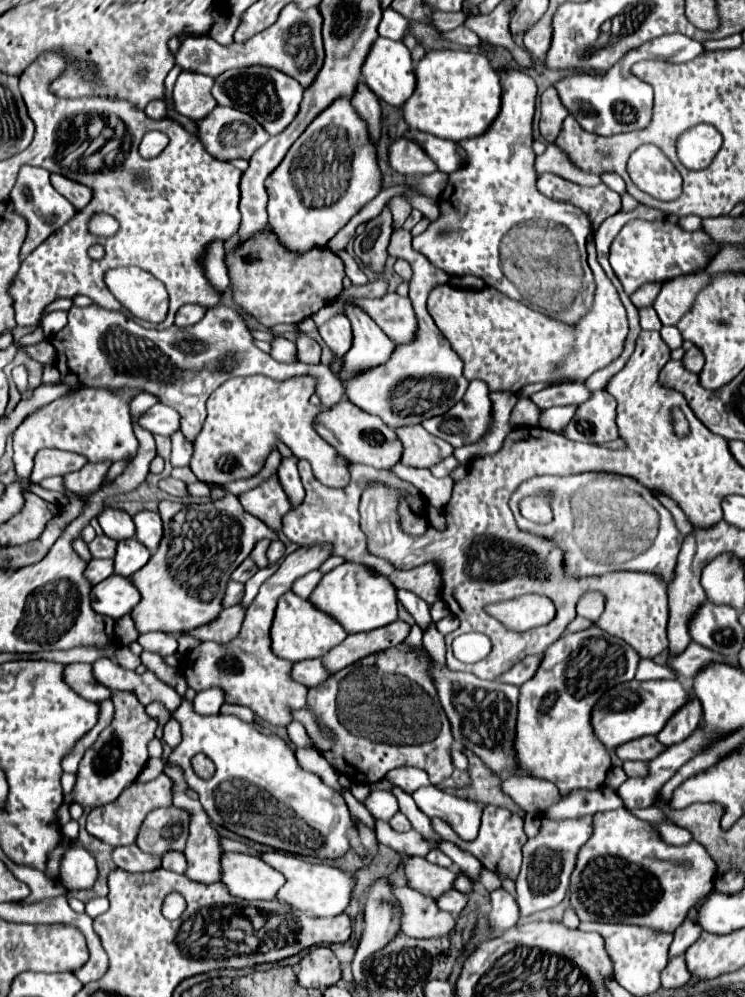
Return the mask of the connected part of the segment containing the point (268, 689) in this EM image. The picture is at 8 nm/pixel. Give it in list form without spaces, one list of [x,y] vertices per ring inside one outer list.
[[[327,542],[313,544],[313,546],[299,546],[295,552],[287,554],[281,562],[281,568],[259,588],[259,594],[247,608],[241,634],[235,640],[227,644],[203,642],[201,646],[197,646],[195,650],[183,656],[181,670],[187,678],[187,684],[195,688],[195,692],[207,690],[211,686],[219,686],[225,690],[225,702],[247,706],[259,718],[275,726],[287,726],[291,722],[291,710],[301,710],[307,706],[309,688],[291,680],[293,662],[273,654],[269,628],[281,594],[289,592],[297,578],[305,576],[311,570],[317,570],[329,556],[331,556],[331,544]]]

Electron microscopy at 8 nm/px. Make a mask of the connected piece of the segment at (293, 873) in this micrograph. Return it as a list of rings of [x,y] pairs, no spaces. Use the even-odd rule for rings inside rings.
[[[271,850],[263,854],[263,860],[271,866],[275,866],[281,874],[285,874],[287,882],[279,890],[277,898],[295,908],[299,908],[305,914],[315,916],[335,916],[343,914],[345,908],[351,902],[351,892],[355,888],[355,876],[347,876],[343,870],[325,863],[325,861],[314,860],[283,850]]]

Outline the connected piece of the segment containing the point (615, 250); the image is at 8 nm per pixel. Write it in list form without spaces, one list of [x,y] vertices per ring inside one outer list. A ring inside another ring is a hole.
[[[631,220],[621,228],[617,238],[613,240],[609,262],[615,276],[621,280],[623,290],[631,296],[643,284],[649,282],[663,284],[677,276],[689,276],[707,268],[715,252],[725,246],[729,244],[713,240],[705,230],[685,232],[677,224],[671,224],[667,220],[659,220],[659,222]]]

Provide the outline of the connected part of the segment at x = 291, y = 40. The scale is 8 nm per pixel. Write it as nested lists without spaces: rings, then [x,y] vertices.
[[[285,6],[273,26],[255,34],[243,44],[219,46],[211,36],[187,36],[181,40],[180,47],[175,54],[177,64],[183,70],[199,70],[199,74],[211,74],[217,78],[227,68],[243,68],[243,66],[267,66],[285,72],[287,76],[295,78],[303,88],[309,88],[321,66],[323,66],[323,42],[321,42],[321,18],[319,10],[299,10],[297,6]]]

